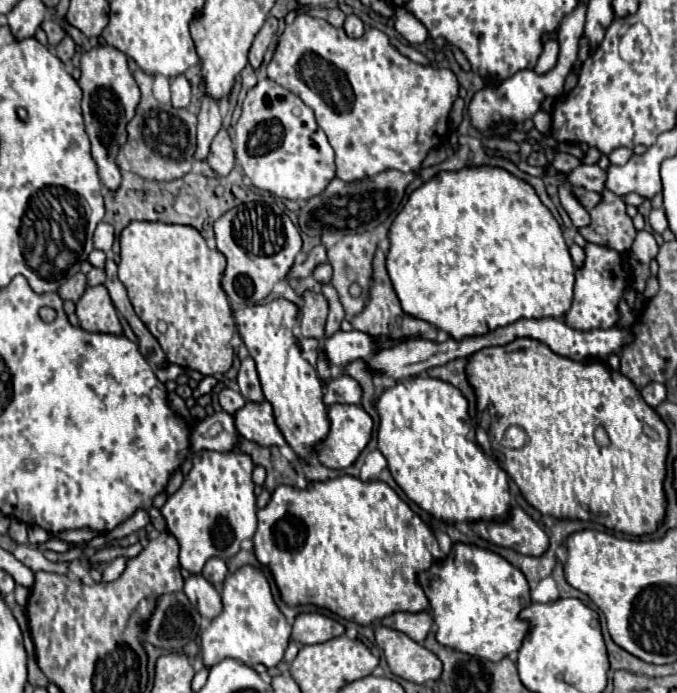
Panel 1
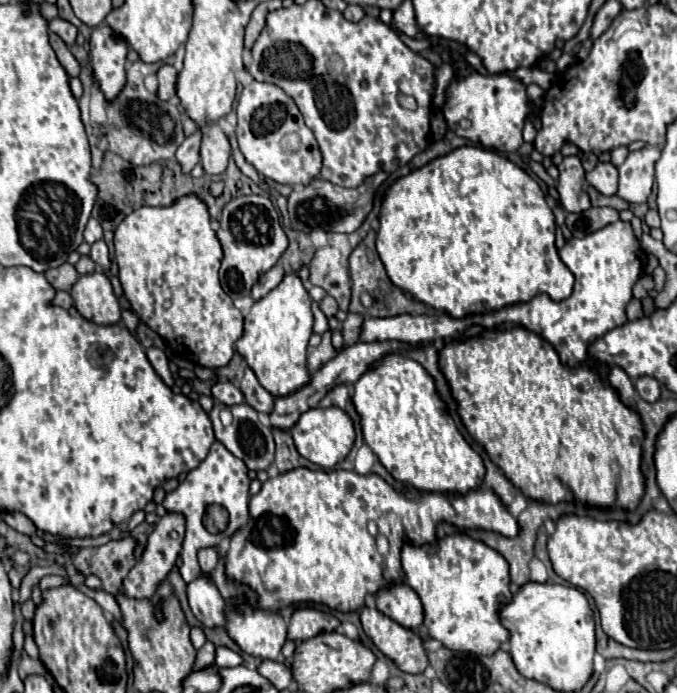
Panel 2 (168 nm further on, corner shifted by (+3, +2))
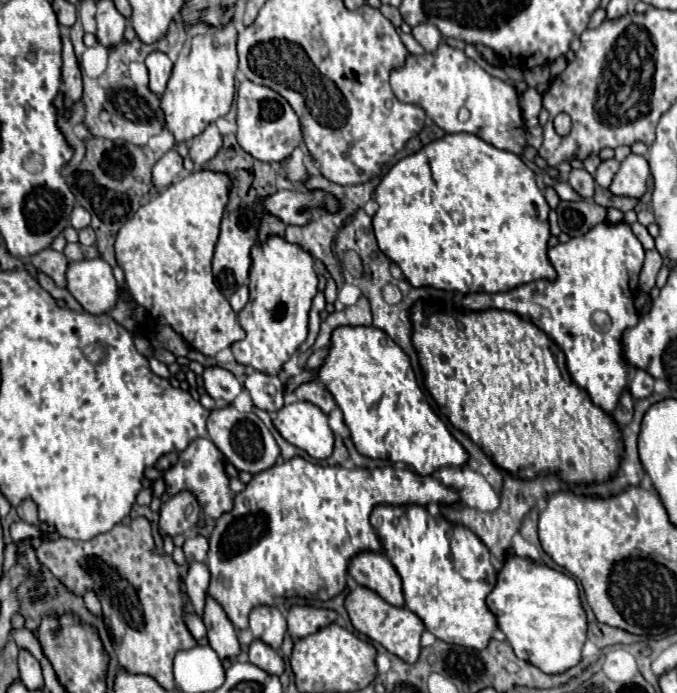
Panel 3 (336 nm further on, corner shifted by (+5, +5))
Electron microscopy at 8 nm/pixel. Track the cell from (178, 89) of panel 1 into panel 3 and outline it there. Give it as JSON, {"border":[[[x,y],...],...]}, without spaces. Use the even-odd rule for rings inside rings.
{"border":[[[154,51],[146,59],[146,67],[150,73],[150,91],[162,97],[166,91],[166,83],[170,79],[170,73],[172,73],[172,61],[168,59],[166,53]]]}

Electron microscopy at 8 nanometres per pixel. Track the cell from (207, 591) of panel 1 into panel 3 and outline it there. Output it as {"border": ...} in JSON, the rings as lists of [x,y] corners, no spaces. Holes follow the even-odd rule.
{"border":[[[206,595],[206,607],[204,607],[202,619],[208,629],[210,647],[218,653],[220,659],[230,657],[234,661],[240,653],[240,643],[236,639],[234,625],[228,619],[228,615],[224,613],[222,605],[216,599],[212,599],[210,595]]]}

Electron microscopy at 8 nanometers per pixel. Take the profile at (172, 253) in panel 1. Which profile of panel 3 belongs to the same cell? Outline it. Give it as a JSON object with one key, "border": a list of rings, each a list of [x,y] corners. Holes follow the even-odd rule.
{"border":[[[194,171],[174,181],[146,205],[142,205],[134,217],[120,227],[114,241],[116,261],[124,269],[126,285],[134,301],[142,305],[158,323],[170,325],[178,335],[182,335],[190,349],[196,349],[206,357],[216,357],[220,351],[228,349],[232,343],[244,337],[244,329],[240,327],[234,309],[218,291],[212,275],[212,257],[218,241],[222,211],[228,201],[228,187],[230,181],[222,173]]]}

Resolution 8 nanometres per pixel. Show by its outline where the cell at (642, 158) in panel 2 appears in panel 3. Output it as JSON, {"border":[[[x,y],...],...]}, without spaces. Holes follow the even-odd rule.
{"border":[[[630,153],[622,163],[618,173],[614,175],[614,181],[610,185],[610,191],[614,195],[624,195],[624,197],[634,197],[640,199],[646,191],[646,181],[648,181],[648,161],[642,155]]]}

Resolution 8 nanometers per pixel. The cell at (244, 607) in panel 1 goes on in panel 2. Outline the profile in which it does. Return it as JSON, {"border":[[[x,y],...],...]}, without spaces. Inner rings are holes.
{"border":[[[226,610],[230,638],[252,656],[276,660],[287,639],[288,625],[279,613],[262,610]]]}

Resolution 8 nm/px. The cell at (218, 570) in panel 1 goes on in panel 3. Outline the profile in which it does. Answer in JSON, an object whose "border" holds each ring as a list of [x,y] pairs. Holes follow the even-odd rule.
{"border":[[[196,535],[196,537],[190,537],[186,539],[184,543],[184,555],[188,561],[206,561],[206,555],[208,555],[208,539],[202,537],[202,535]]]}

